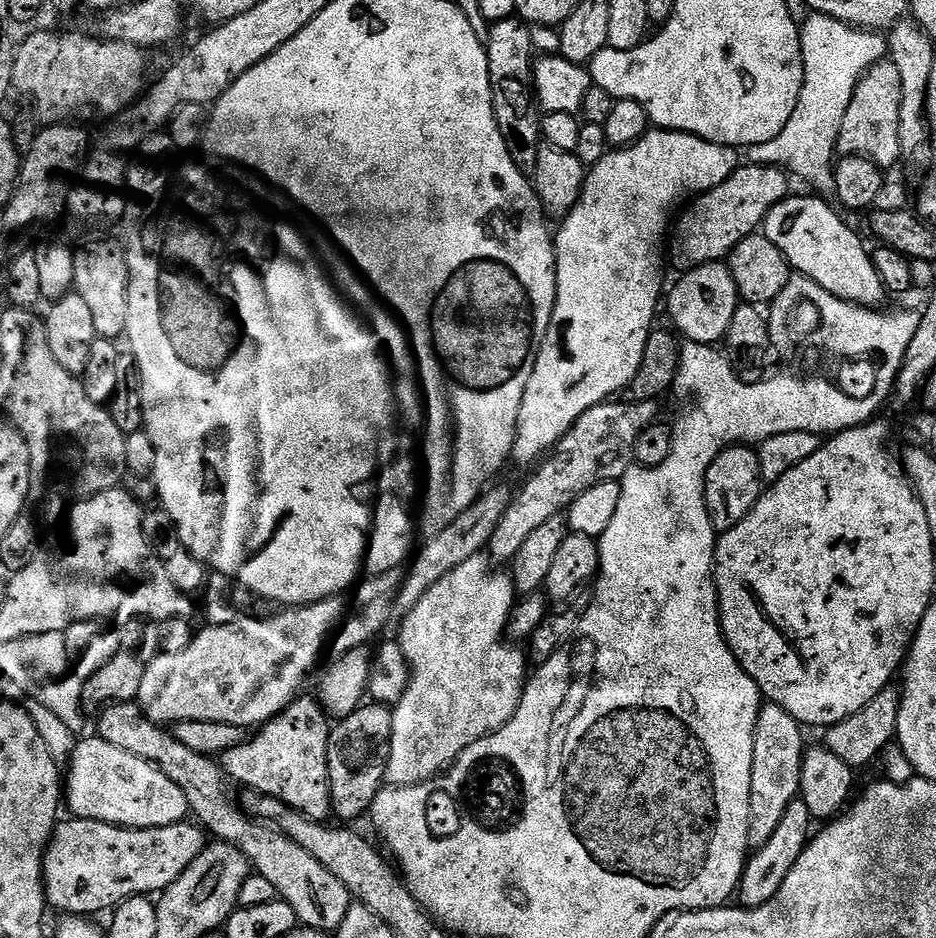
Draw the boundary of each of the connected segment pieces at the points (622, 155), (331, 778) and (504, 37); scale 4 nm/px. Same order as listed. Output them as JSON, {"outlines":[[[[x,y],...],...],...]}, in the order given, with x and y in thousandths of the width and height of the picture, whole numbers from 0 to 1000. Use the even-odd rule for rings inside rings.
{"outlines":[[[[701,136],[689,141],[685,149],[652,160],[638,175],[631,176],[624,190],[620,213],[613,224],[601,231],[599,239],[603,240],[592,252],[594,325],[590,351],[581,361],[571,399],[553,437],[551,470],[546,484],[548,491],[572,496],[597,474],[599,467],[618,446],[622,446],[622,441],[626,441],[626,437],[653,428],[657,418],[666,419],[675,408],[686,390],[692,357],[702,344],[701,327],[707,324],[712,257],[720,231],[732,215],[776,194],[776,190],[792,178],[791,166],[787,159],[777,158],[775,154],[764,154],[736,141]]],[[[393,748],[354,777],[350,786],[350,837],[355,848],[355,865],[358,873],[363,873],[360,875],[376,876],[372,874],[382,873],[388,866],[390,869],[407,840],[411,839],[419,799],[419,760],[420,756],[413,751]]],[[[544,19],[529,22],[522,29],[519,39],[526,84],[526,108],[530,114],[530,123],[534,125],[534,135],[545,142],[553,159],[554,174],[560,177],[572,176],[575,159],[579,154],[579,116],[571,93],[567,33],[569,34],[569,31],[561,22]]]]}

